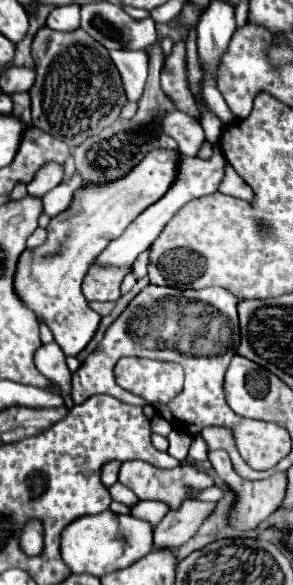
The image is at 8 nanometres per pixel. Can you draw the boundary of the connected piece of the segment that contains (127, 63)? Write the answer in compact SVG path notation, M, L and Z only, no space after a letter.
M112 49L110 59L114 61L122 85L126 91L126 97L130 101L138 101L146 83L148 75L148 55L146 51L132 51L132 49Z

